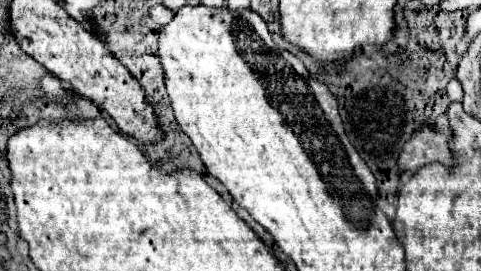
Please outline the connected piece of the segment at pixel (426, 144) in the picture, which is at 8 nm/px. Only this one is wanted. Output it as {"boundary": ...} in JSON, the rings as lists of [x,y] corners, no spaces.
{"boundary":[[[424,125],[420,131],[416,131],[410,141],[404,145],[402,155],[398,159],[398,165],[404,171],[416,171],[426,163],[442,163],[444,167],[452,165],[450,159],[450,135],[438,133],[434,127]]]}

